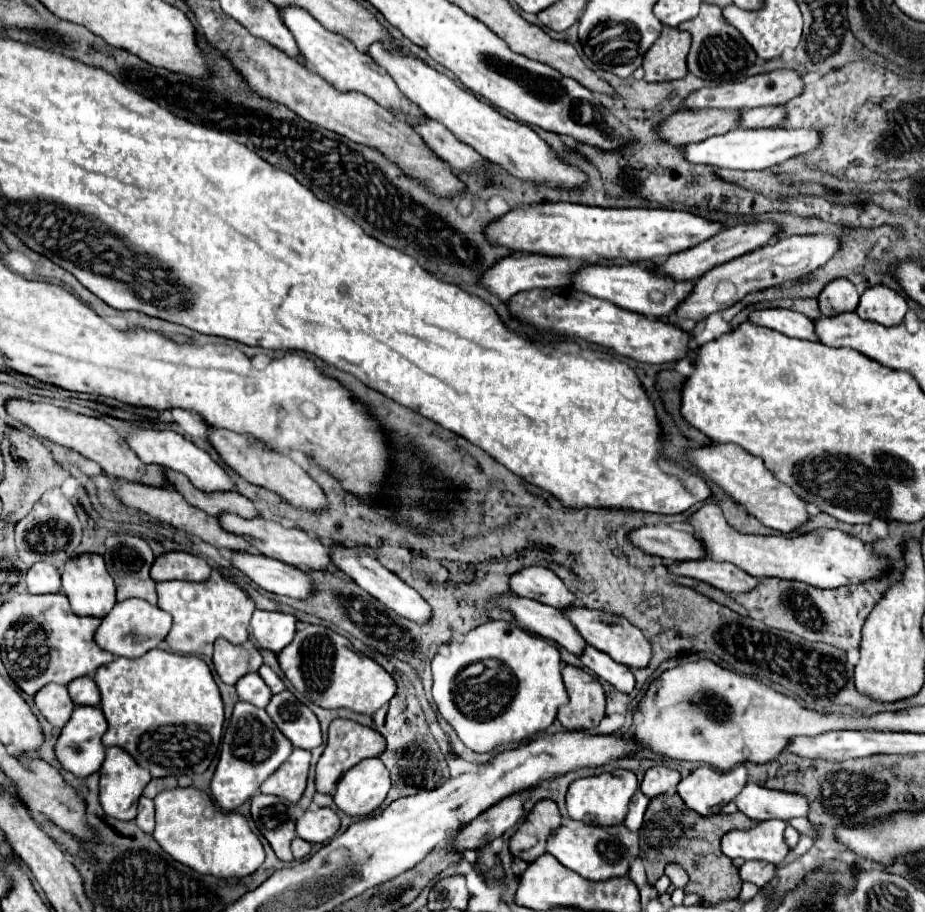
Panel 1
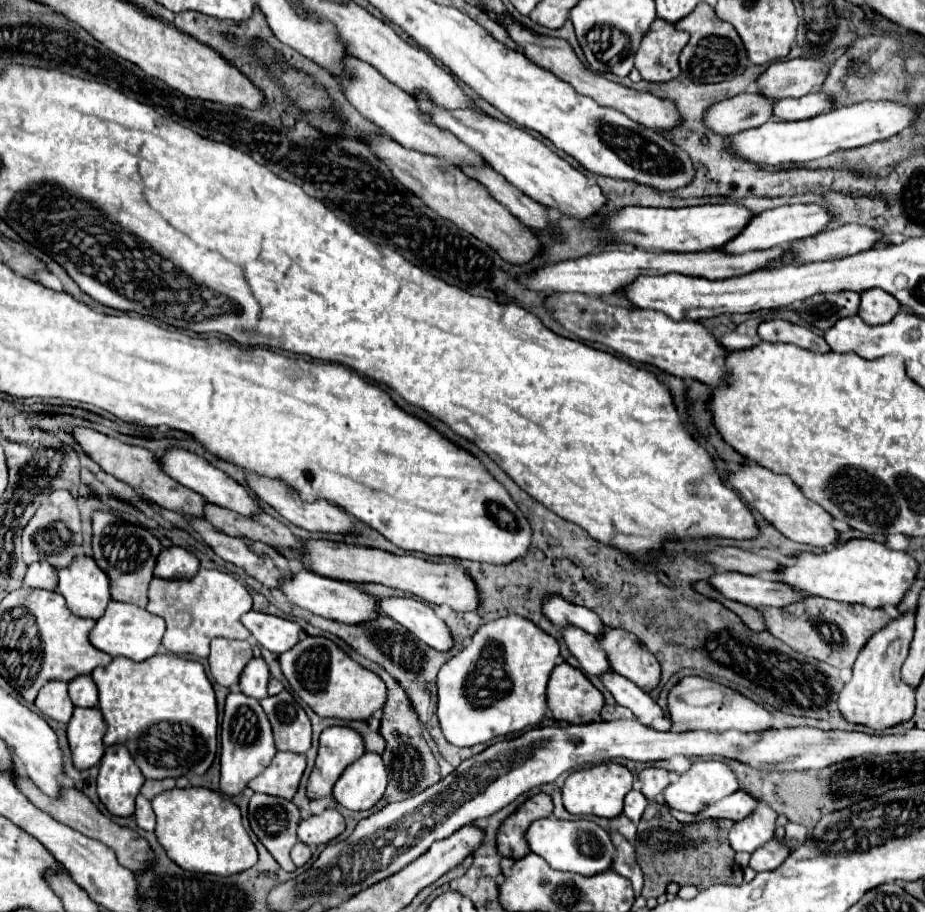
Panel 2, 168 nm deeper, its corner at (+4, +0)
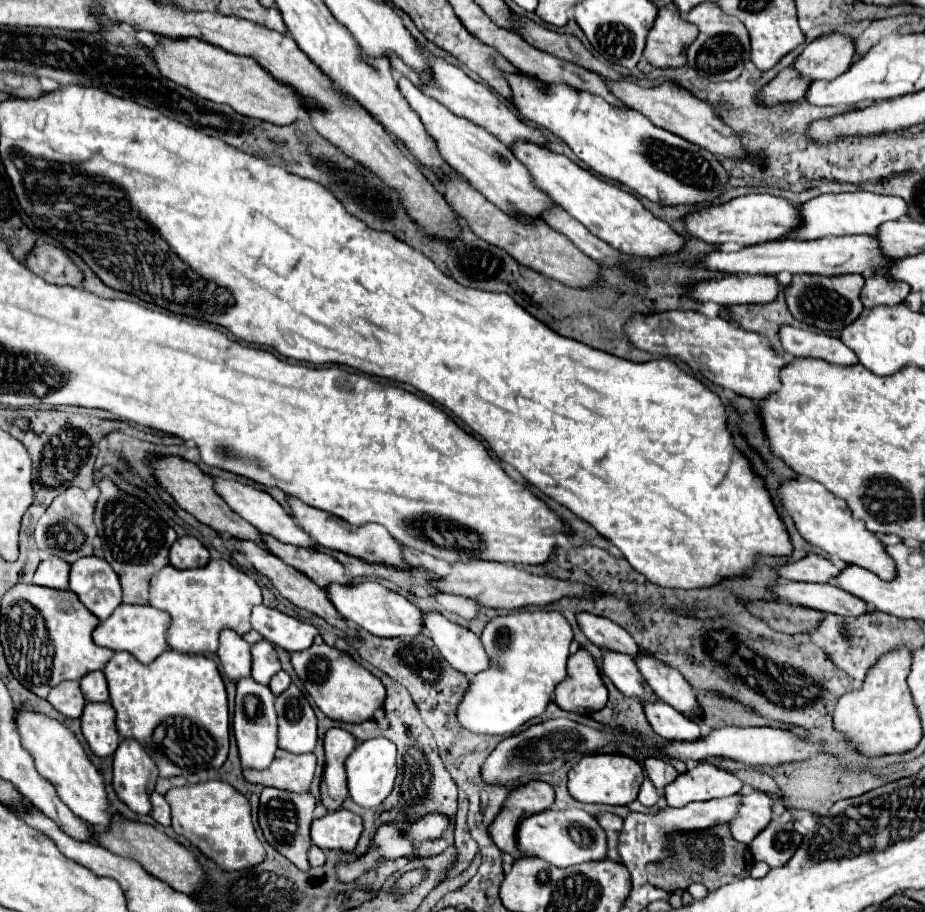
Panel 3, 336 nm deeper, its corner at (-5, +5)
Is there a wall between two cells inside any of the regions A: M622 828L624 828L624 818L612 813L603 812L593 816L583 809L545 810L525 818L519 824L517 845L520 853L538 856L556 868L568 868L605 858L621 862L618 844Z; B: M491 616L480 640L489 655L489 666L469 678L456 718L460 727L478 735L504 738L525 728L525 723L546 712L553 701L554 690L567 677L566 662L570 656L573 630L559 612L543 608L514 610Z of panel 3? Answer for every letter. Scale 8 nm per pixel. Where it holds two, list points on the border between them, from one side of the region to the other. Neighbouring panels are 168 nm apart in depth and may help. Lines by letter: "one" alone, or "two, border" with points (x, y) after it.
A: two, border (596, 816), (598, 824), (605, 832), (607, 857)
B: one

